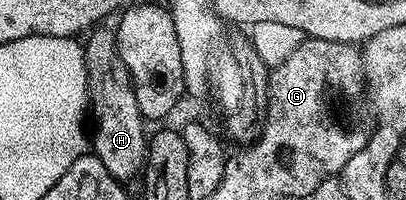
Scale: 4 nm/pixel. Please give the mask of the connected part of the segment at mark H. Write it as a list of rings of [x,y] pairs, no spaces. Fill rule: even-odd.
[[[99,26],[86,37],[87,87],[89,89],[89,108],[95,112],[95,136],[93,132],[93,152],[99,161],[120,182],[128,182],[142,173],[149,156],[149,132],[137,106],[137,94],[125,62],[117,50],[115,33],[107,26]],[[147,127],[147,128],[146,128]],[[95,144],[95,148],[94,148]]]

